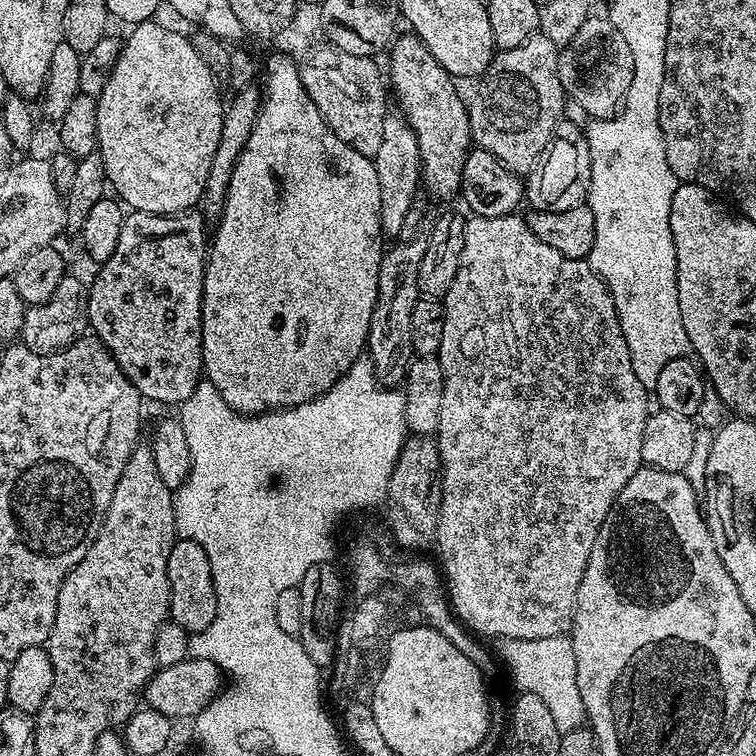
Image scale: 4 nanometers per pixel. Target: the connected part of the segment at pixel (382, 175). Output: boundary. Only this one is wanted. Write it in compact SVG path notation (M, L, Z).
M392 112L384 117L380 131L380 139L374 148L372 161L378 174L380 192L380 221L383 227L398 227L406 218L409 210L413 209L413 200L418 190L418 182L422 178L420 162L420 147L417 136L409 126L407 120L399 113Z

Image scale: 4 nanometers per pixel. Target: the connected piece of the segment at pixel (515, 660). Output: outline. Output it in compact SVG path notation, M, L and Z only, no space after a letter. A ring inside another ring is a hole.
M567 635L533 640L504 640L500 652L508 663L508 672L520 692L538 694L554 717L557 732L563 734L585 723L582 694L578 694L578 674L574 646Z

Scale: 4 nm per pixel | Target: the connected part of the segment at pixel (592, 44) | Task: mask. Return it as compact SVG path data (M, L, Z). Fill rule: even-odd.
M589 15L570 43L559 49L558 78L567 99L578 102L590 118L606 120L620 111L634 78L634 54L607 15Z

